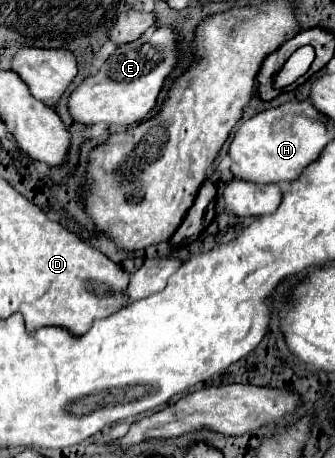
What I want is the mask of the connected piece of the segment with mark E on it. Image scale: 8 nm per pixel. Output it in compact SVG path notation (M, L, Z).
M161 27L161 29L153 29L147 33L147 37L139 37L137 41L133 43L127 43L127 45L121 45L99 69L97 75L91 75L87 79L83 79L77 89L69 95L69 101L67 101L67 109L69 109L69 115L73 117L75 123L83 123L83 125L97 125L97 123L105 123L107 127L113 127L113 129L119 129L119 127L127 127L127 125L133 125L137 121L143 121L151 109L155 107L155 101L157 101L157 95L161 91L161 85L165 81L165 77L173 71L175 63L177 63L179 55L177 55L177 49L175 49L175 31L171 27Z

